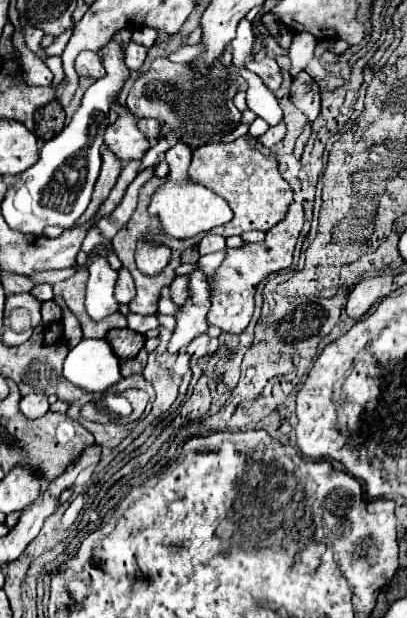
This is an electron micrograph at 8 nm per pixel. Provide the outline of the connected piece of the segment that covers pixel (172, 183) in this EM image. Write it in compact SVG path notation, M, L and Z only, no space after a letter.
M177 142L173 148L165 152L165 160L169 164L169 174L165 182L153 192L149 202L149 216L157 218L163 232L171 238L193 238L201 232L209 232L221 224L227 224L233 218L233 210L229 204L217 196L213 190L205 188L203 184L189 180L189 164L191 164L191 148L183 142Z

